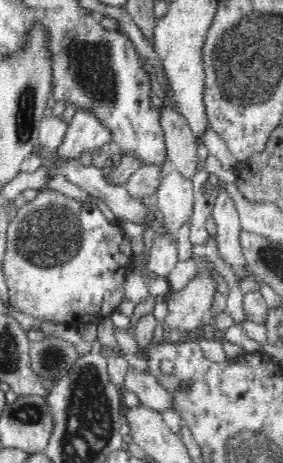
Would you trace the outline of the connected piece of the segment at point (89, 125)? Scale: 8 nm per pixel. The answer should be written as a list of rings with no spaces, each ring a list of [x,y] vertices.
[[[80,108],[68,123],[66,134],[55,154],[59,160],[76,160],[82,152],[92,152],[106,142],[111,142],[110,129],[93,112]]]

